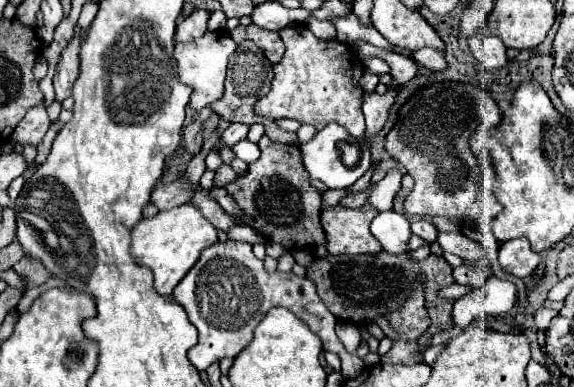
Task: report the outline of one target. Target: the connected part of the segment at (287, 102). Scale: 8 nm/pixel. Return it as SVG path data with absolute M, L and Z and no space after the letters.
M303 23L289 25L279 31L285 43L283 59L273 67L275 79L271 91L255 105L255 113L281 119L289 117L299 123L309 123L321 131L327 123L343 125L349 135L361 137L365 133L365 117L361 113L363 89L359 79L363 75L363 63L355 49L333 39L317 39Z

